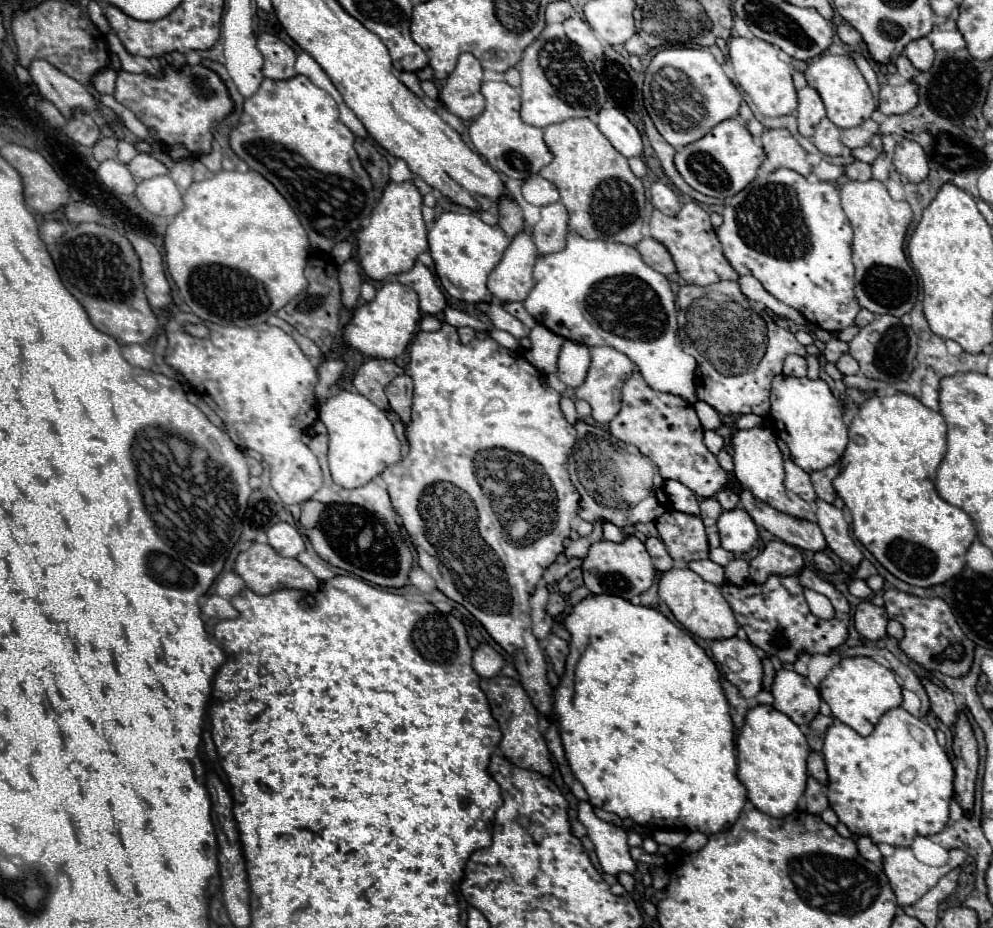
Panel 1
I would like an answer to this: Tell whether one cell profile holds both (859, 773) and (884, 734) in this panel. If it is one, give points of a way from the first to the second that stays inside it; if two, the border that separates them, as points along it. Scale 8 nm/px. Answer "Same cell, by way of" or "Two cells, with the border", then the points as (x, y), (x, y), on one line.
Same cell, by way of (851, 766)

